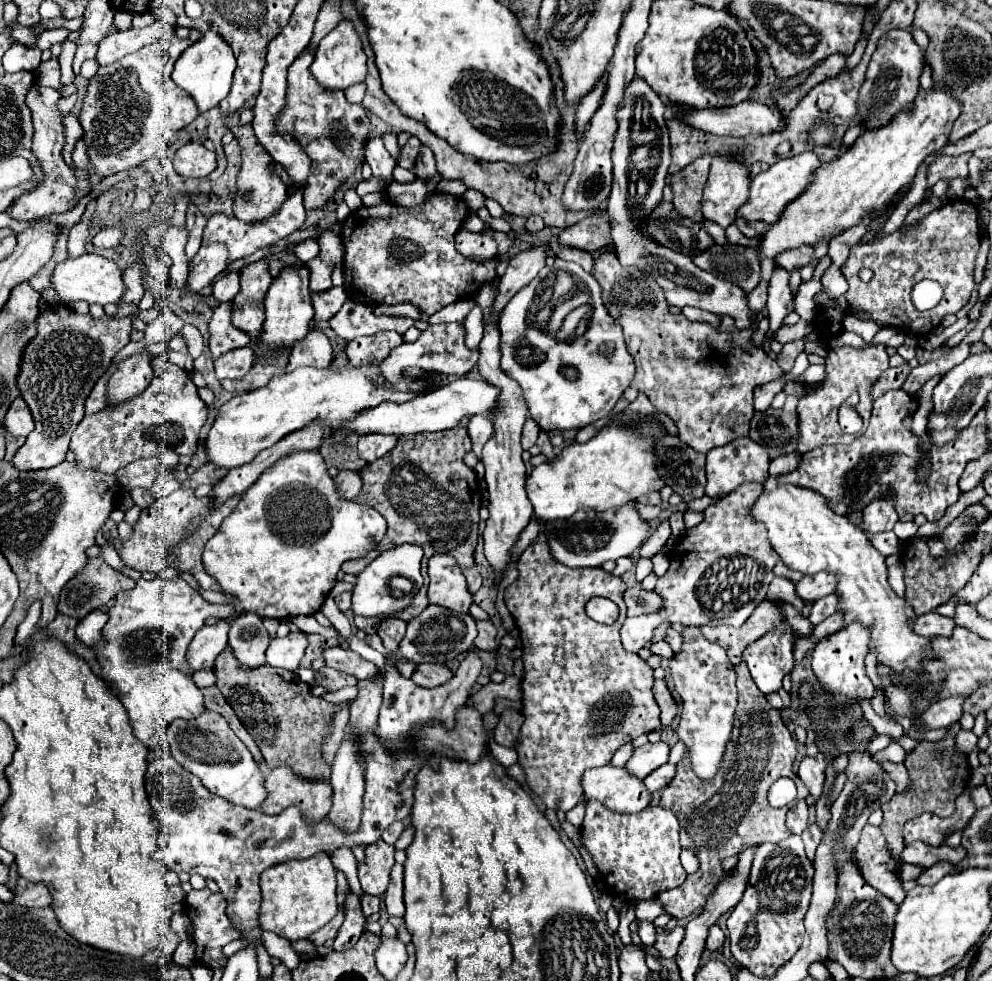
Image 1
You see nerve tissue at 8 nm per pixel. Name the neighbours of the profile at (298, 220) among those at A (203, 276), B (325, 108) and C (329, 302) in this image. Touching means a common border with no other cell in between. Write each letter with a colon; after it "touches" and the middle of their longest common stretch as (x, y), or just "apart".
A: touches (223, 246)
B: touches (302, 199)
C: apart

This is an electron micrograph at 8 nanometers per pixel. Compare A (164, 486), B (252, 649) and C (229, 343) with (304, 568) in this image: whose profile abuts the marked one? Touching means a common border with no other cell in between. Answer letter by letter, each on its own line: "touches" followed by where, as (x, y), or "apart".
A: apart
B: touches (252, 613)
C: apart

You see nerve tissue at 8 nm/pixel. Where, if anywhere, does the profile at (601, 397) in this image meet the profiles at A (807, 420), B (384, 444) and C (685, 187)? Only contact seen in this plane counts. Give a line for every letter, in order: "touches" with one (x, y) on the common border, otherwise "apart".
A: apart
B: apart
C: apart

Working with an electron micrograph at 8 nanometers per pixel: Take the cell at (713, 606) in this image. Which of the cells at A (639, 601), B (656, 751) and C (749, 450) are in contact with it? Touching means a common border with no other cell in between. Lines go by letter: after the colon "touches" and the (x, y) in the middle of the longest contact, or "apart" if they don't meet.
A: touches (660, 597)
B: apart
C: touches (737, 487)

